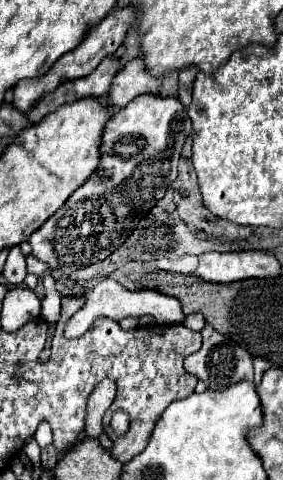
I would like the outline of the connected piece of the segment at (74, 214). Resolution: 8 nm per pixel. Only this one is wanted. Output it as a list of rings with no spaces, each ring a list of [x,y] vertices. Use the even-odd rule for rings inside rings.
[[[147,93],[139,95],[127,107],[119,109],[107,123],[103,133],[103,159],[99,171],[83,187],[79,187],[55,215],[51,215],[37,231],[31,233],[31,237],[27,239],[31,245],[31,255],[47,263],[51,271],[63,271],[65,275],[107,259],[137,227],[143,215],[147,215],[147,211],[165,195],[167,187],[177,179],[177,163],[181,157],[183,143],[189,135],[191,119],[177,97],[161,97]]]

